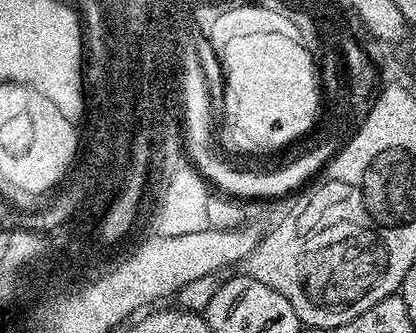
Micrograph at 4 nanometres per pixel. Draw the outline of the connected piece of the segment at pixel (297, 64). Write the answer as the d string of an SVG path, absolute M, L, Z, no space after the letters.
M247 33L245 37L231 40L218 49L215 58L225 70L225 79L233 94L233 115L237 118L237 127L242 131L238 132L246 144L265 143L265 147L276 152L279 147L295 142L300 135L308 136L313 131L311 129L317 119L317 107L319 111L319 67L315 62L314 52L306 49L300 39L291 41L278 33Z

